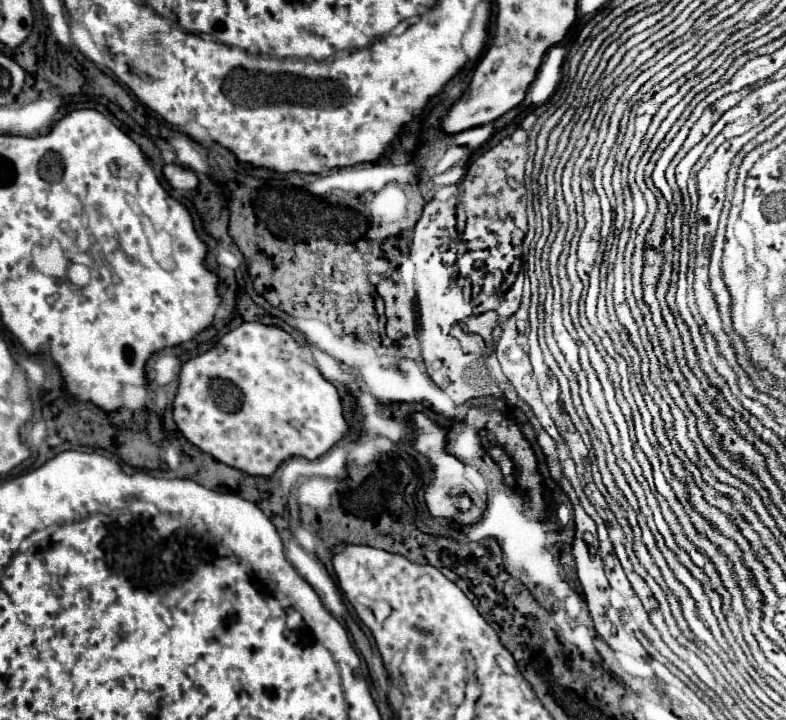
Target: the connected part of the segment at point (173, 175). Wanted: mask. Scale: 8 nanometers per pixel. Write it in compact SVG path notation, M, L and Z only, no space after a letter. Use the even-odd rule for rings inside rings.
M175 163L165 165L163 167L163 175L165 175L165 179L169 181L169 185L173 189L189 191L189 189L195 189L199 185L199 179L197 179L197 175L191 169L185 169L185 167L175 165Z

